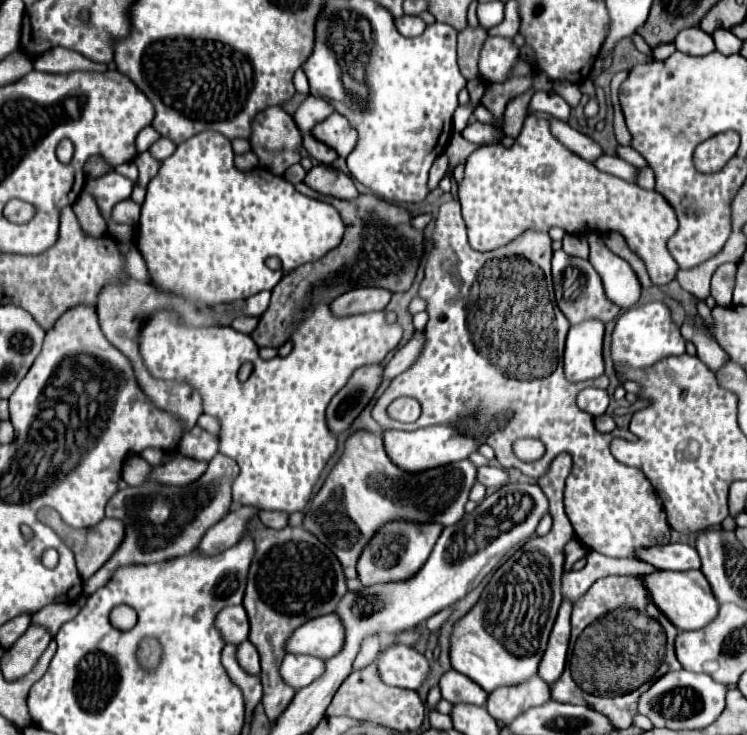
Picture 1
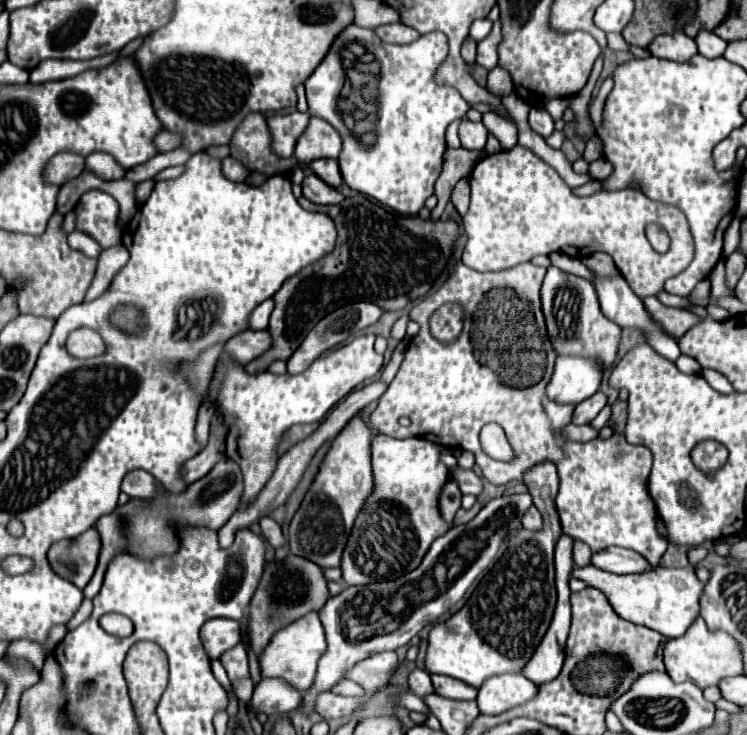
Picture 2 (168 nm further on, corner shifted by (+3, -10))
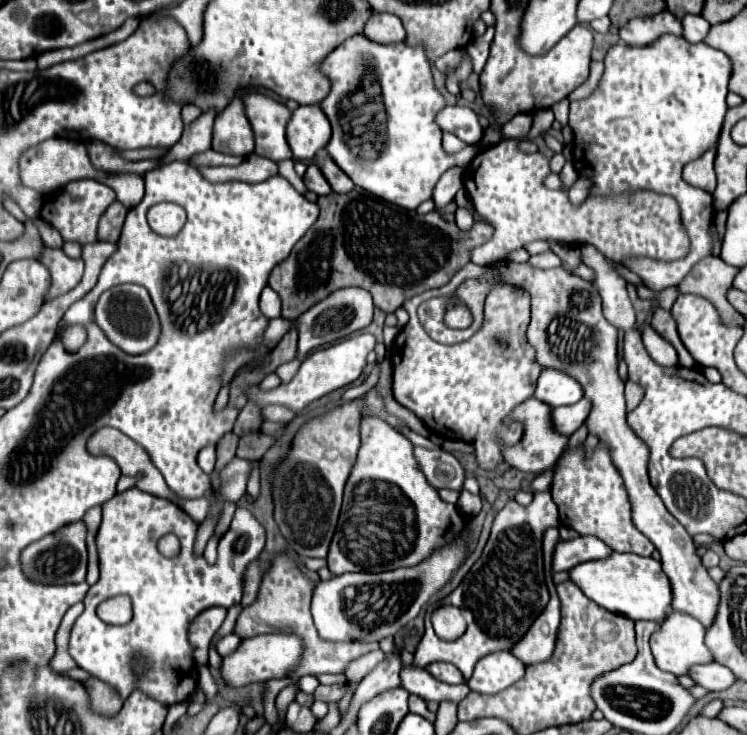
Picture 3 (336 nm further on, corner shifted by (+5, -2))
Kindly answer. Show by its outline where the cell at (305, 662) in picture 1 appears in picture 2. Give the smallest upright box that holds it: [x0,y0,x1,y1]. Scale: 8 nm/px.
[251,679,301,713]

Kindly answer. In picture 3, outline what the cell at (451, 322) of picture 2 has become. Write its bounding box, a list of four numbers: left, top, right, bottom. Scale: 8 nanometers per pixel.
[419,263,719,627]

